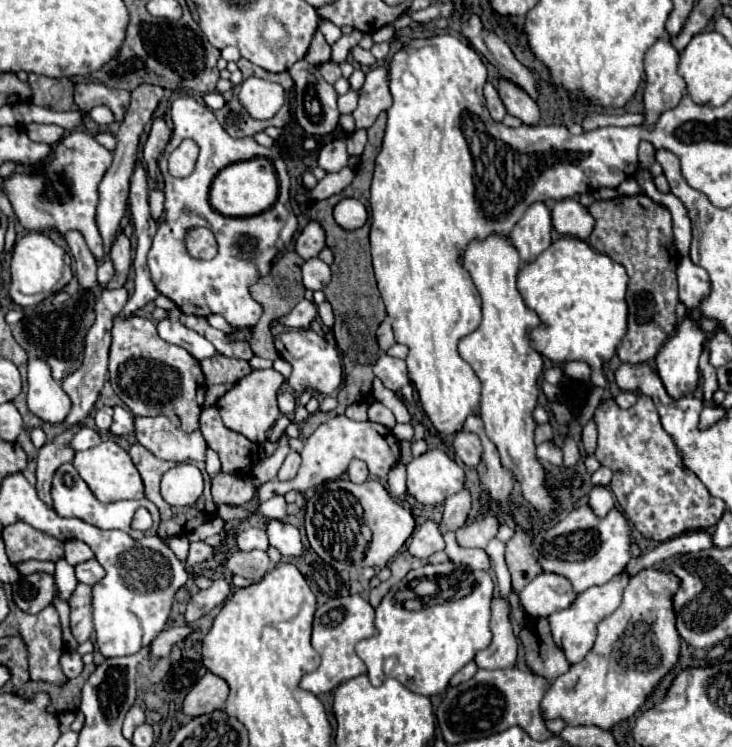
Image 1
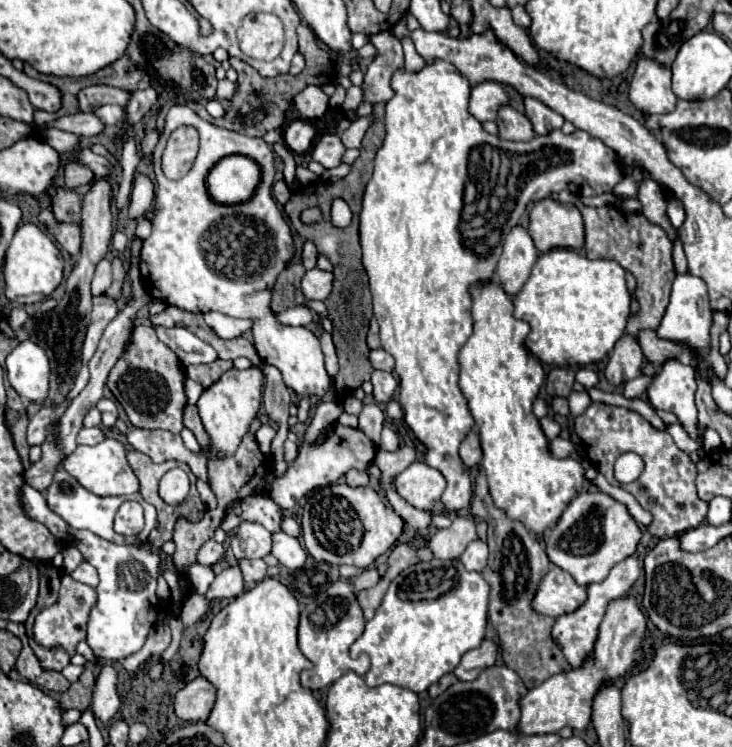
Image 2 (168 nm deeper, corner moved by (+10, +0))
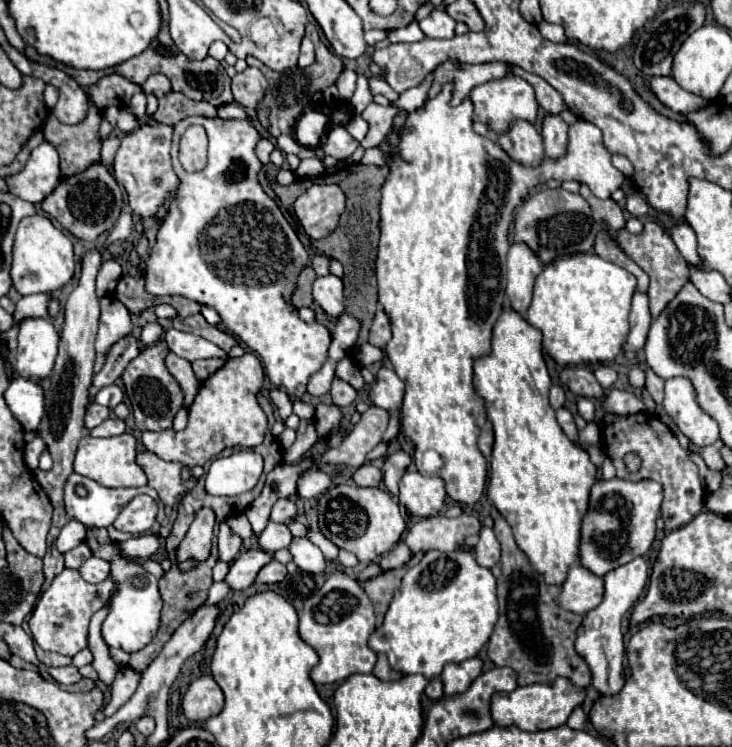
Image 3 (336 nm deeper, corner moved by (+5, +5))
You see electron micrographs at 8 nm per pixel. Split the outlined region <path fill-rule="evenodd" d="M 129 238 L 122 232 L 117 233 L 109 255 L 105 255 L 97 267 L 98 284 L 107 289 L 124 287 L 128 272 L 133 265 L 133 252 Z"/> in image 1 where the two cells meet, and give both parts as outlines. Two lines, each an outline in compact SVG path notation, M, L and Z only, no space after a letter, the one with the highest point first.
M122 232L117 233L109 253L111 262L114 263L115 272L107 285L107 289L112 290L124 287L124 283L128 279L128 272L130 272L133 265L134 254L132 250L129 238Z
M105 255L105 257L101 259L101 262L98 263L97 267L97 279L101 289L107 288L107 285L110 283L110 279L112 279L114 272L114 263L111 262L109 255Z

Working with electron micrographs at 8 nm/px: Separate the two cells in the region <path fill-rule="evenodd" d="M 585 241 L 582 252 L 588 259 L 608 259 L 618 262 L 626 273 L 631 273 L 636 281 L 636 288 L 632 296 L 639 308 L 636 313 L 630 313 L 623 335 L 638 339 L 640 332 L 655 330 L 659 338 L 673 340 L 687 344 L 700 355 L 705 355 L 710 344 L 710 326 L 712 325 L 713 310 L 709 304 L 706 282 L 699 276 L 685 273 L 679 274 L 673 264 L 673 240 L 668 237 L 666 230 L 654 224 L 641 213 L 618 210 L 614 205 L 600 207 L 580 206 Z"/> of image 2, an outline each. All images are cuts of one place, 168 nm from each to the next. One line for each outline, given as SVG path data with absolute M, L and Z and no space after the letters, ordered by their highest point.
M604 205L600 207L580 206L584 230L585 241L582 252L588 259L608 259L618 262L626 273L631 273L636 281L636 288L632 296L636 299L639 308L636 313L630 313L623 335L638 339L640 332L644 330L657 330L660 321L666 313L669 303L671 286L677 272L673 264L673 240L668 237L666 230L658 224L654 224L641 213L618 210L614 205Z
M677 273L671 286L671 293L666 313L655 330L659 338L687 344L700 355L705 355L710 344L710 326L712 325L713 310L709 304L706 282L699 276Z

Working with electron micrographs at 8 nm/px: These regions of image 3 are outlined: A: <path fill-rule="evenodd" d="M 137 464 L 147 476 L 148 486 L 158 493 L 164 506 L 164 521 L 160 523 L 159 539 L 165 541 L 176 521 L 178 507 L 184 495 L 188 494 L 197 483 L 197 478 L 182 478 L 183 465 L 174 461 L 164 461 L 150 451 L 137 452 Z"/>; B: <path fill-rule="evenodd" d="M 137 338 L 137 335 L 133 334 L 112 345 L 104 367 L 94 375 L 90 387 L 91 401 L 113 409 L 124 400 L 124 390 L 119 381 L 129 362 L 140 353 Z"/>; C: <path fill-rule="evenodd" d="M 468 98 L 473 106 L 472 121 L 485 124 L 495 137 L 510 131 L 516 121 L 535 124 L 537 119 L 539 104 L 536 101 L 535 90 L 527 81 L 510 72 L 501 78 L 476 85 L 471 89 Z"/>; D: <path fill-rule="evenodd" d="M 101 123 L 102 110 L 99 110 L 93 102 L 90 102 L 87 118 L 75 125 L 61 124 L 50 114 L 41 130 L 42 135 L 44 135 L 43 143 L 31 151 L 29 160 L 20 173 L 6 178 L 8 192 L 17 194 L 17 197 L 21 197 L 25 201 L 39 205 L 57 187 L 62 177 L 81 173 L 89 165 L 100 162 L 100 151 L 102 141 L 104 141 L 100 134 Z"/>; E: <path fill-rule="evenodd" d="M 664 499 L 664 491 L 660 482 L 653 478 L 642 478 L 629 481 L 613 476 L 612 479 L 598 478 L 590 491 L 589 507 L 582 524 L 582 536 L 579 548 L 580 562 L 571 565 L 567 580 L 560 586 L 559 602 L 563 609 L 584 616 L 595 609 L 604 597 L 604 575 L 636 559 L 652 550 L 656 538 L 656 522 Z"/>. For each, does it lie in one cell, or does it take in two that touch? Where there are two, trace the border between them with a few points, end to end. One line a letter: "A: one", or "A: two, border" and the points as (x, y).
A: one
B: two, border (118, 383), (104, 384), (91, 399)
C: one
D: two, border (44, 140), (56, 150), (59, 157), (59, 170), (62, 176)
E: two, border (579, 563), (591, 571), (603, 577)

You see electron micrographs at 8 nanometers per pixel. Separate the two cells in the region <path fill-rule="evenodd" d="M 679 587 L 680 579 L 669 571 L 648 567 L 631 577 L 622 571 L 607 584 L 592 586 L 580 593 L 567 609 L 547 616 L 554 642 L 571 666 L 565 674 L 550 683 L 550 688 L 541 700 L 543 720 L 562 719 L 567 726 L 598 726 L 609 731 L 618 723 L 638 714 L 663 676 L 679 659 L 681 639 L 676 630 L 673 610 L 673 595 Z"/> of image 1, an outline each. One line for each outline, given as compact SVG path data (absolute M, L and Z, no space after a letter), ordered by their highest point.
M651 567L641 570L629 578L624 588L620 606L599 622L596 641L582 661L571 664L570 669L550 683L544 699L541 700L541 715L545 722L562 719L567 726L598 726L609 731L638 714L640 707L652 694L663 676L672 669L681 652L681 639L675 625L673 595L680 587L680 579L669 571Z
M622 571L620 574L613 576L607 584L592 586L588 590L580 593L575 598L574 603L567 607L567 609L554 612L554 614L547 616L554 642L563 651L570 665L582 661L592 649L596 641L599 622L602 622L604 618L610 616L620 606L624 588L628 585L629 578L631 578L630 575Z

